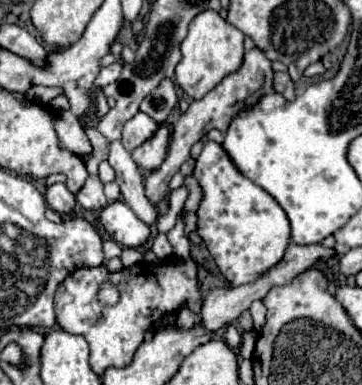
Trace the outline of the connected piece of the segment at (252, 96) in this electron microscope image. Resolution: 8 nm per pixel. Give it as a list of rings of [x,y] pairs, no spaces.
[[[253,47],[249,51],[245,51],[245,57],[243,57],[243,65],[227,75],[219,85],[215,85],[203,99],[199,101],[191,101],[187,113],[183,113],[177,121],[177,125],[173,127],[173,135],[171,135],[171,143],[169,143],[169,151],[167,151],[167,157],[163,161],[163,165],[159,169],[155,169],[153,173],[147,175],[145,179],[145,195],[149,197],[149,201],[153,205],[157,205],[159,201],[163,201],[169,193],[169,181],[171,177],[179,171],[179,167],[183,165],[183,161],[187,161],[189,157],[189,151],[193,147],[193,143],[197,143],[201,139],[203,133],[207,133],[209,129],[219,129],[219,131],[227,131],[229,123],[231,123],[231,117],[237,115],[243,107],[249,107],[253,105],[261,95],[265,93],[271,93],[273,91],[273,71],[271,71],[271,61],[265,57],[265,53],[261,53],[261,49]]]

